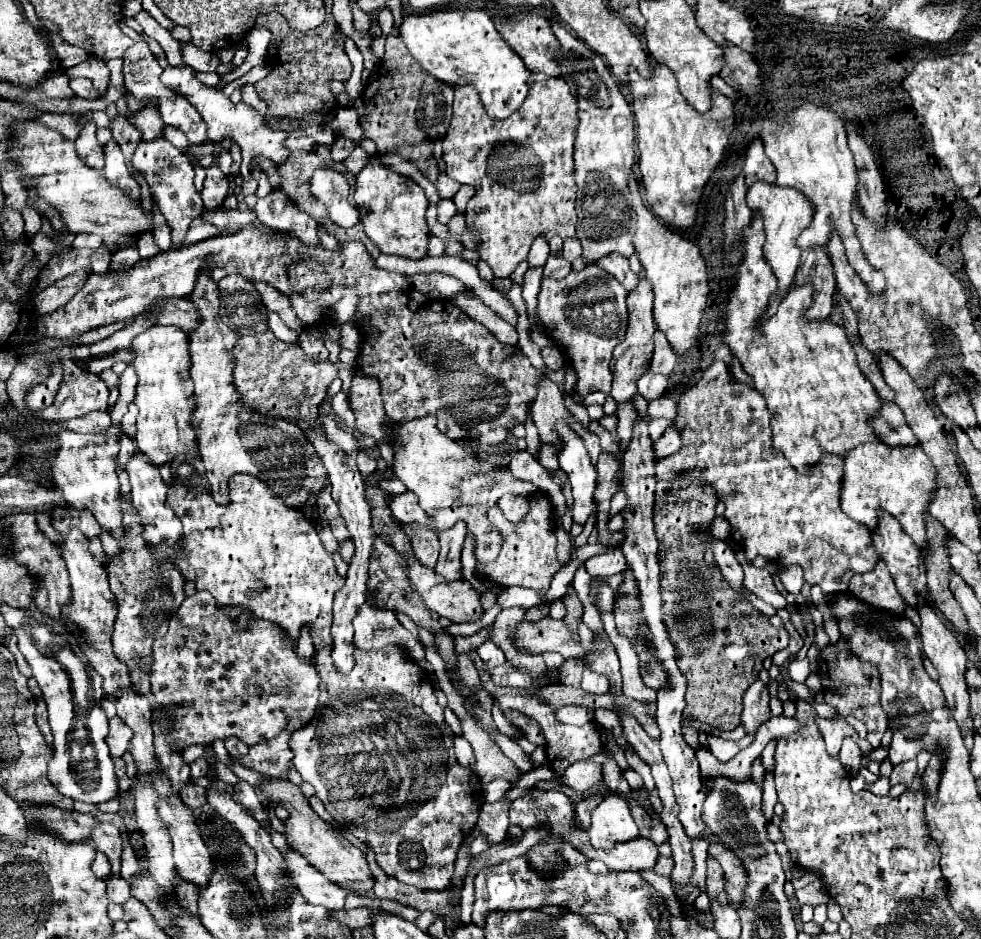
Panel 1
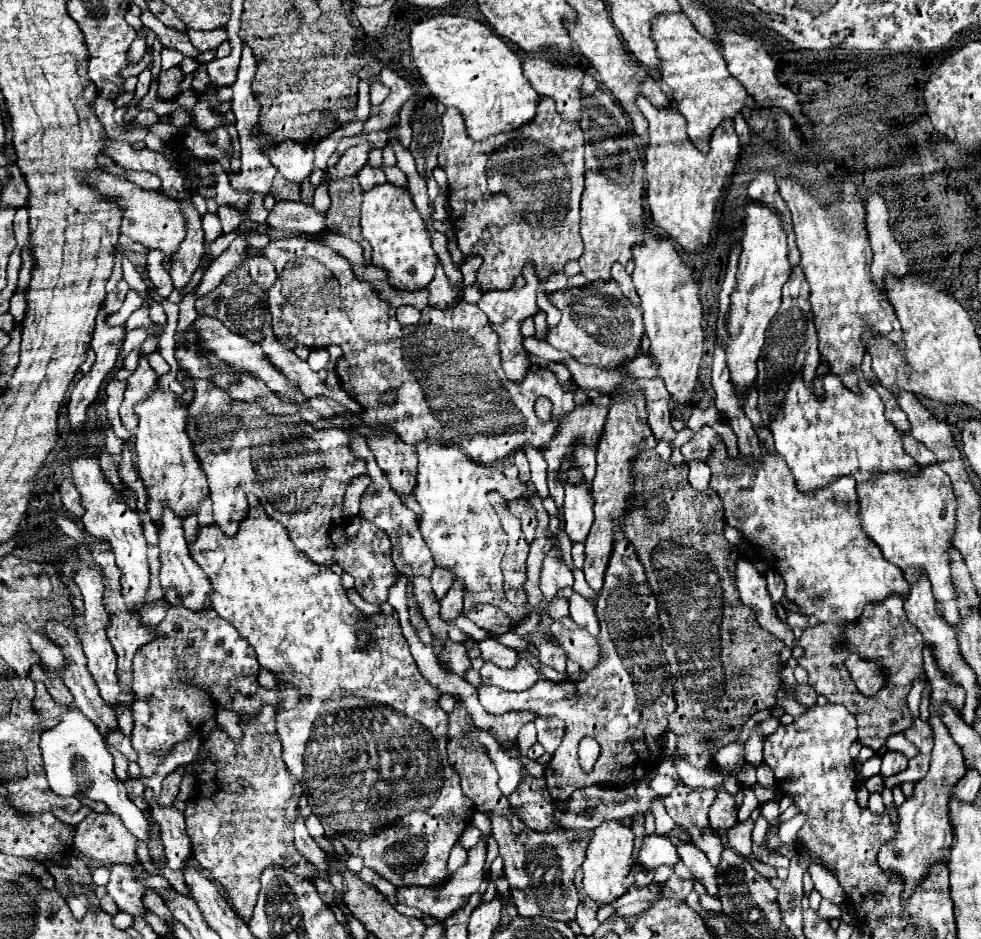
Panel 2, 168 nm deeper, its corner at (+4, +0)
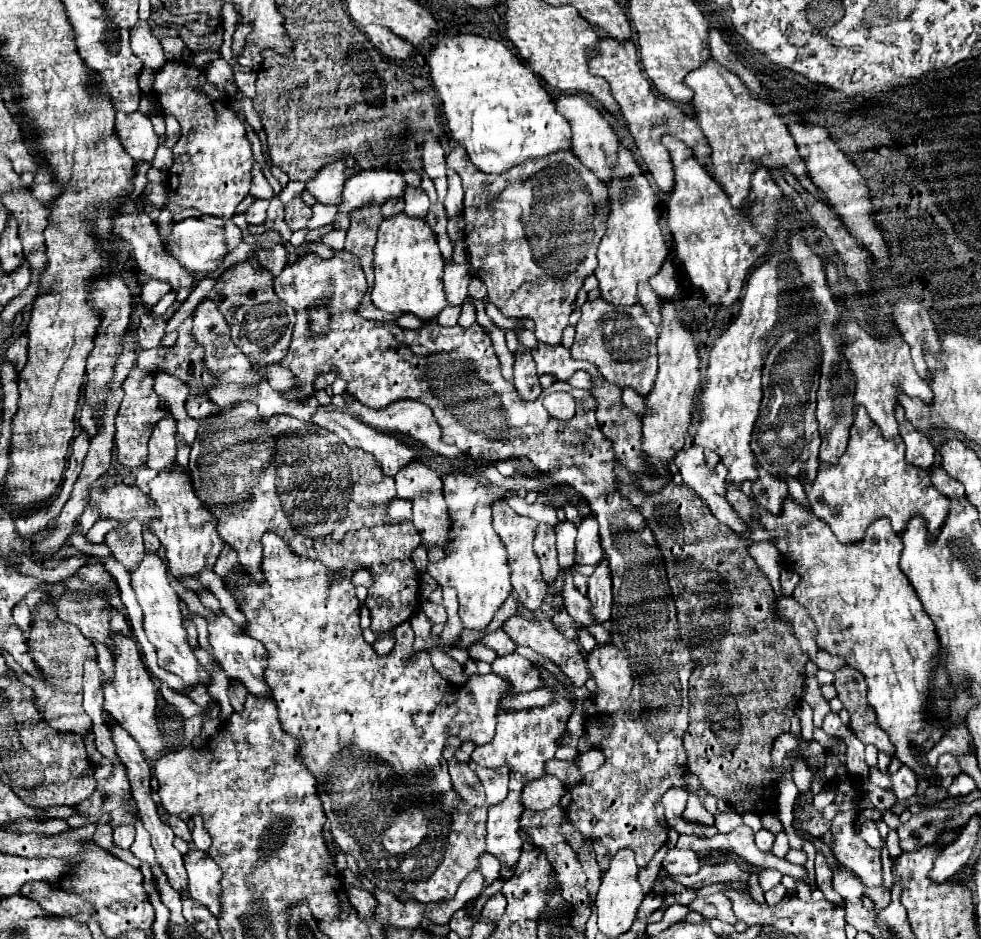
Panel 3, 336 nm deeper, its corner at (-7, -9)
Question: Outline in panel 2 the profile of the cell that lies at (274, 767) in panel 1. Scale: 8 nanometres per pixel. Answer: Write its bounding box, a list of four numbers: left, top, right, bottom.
[157,705,315,923]

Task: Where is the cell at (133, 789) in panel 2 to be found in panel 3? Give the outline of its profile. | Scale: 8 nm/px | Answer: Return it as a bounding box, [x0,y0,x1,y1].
[156,804,192,842]

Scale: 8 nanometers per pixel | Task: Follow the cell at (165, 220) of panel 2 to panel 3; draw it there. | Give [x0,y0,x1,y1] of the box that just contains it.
[164,218,228,276]

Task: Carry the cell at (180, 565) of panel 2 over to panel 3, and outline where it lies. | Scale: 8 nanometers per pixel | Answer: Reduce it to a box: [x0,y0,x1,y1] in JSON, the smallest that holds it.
[208,612,270,698]

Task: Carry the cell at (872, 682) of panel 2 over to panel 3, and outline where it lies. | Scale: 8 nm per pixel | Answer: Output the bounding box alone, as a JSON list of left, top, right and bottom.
[726,484,942,780]

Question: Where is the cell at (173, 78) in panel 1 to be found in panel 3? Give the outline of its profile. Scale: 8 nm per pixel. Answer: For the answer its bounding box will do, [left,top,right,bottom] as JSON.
[306,160,346,204]

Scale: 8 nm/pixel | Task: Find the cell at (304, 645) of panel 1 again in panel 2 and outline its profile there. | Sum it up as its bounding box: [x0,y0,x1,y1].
[257,669,278,689]

